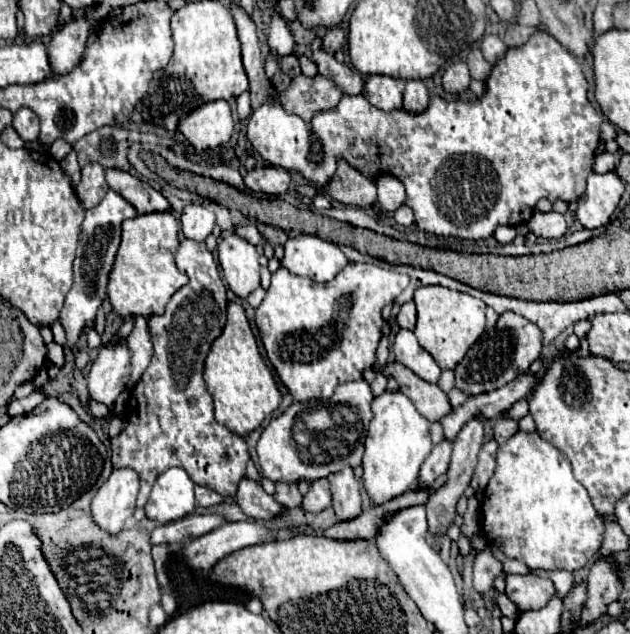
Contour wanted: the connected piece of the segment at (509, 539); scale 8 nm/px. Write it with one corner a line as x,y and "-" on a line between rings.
517,431
507,443
499,445
497,467
483,497
483,533
489,545
499,547
507,557
519,559
531,569
577,571
597,555
603,539
603,523
593,509
587,489
573,477
571,461
549,445
537,431

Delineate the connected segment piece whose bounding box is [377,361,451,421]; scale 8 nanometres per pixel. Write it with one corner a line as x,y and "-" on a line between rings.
399,361
385,363
377,369
377,373
385,375
385,377
393,377
399,383
401,393
405,393
413,401
415,409
429,421
439,421
441,417
445,417
451,411
447,393
443,393
437,385
431,385
431,383
423,381
421,377
417,377
403,363
399,363

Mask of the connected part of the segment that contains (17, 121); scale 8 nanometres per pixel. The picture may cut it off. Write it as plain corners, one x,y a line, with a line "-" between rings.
21,107
13,115
13,129
23,141
35,141
39,137
39,119
31,109

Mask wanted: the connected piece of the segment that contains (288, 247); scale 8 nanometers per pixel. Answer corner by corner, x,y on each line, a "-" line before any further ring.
295,235
285,243
285,257
281,265
293,275
311,277
315,281
329,281
345,267
349,259
343,251
317,235

